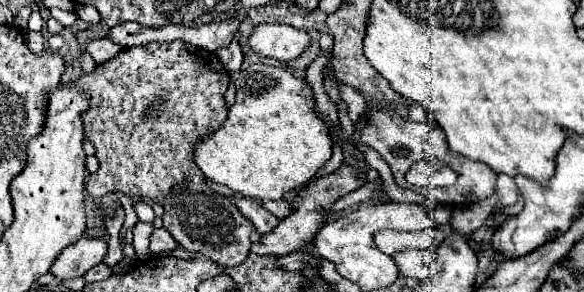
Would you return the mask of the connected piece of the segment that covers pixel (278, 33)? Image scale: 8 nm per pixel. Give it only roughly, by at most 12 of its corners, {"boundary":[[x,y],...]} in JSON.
{"boundary":[[260,24],[250,46],[290,62],[310,48],[310,34],[288,24]]}

